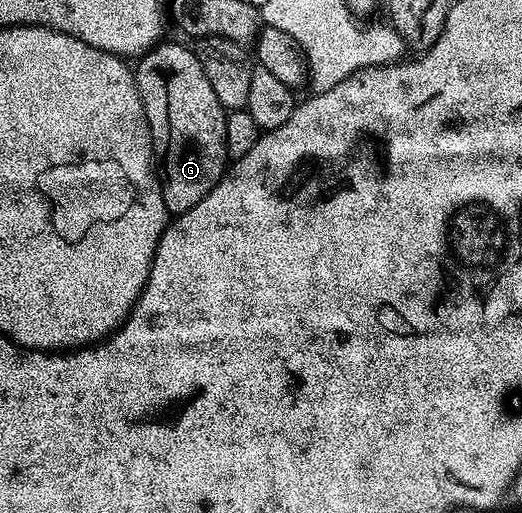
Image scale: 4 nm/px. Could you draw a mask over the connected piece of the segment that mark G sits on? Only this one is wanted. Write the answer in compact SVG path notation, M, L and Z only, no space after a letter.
M160 42L138 60L135 84L151 130L151 149L168 216L193 209L221 181L229 166L225 145L227 111L217 101L201 61L190 46Z

